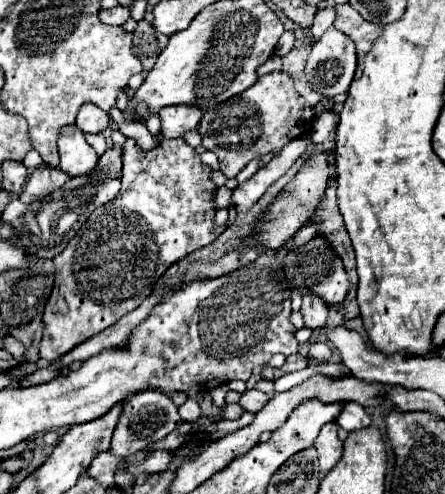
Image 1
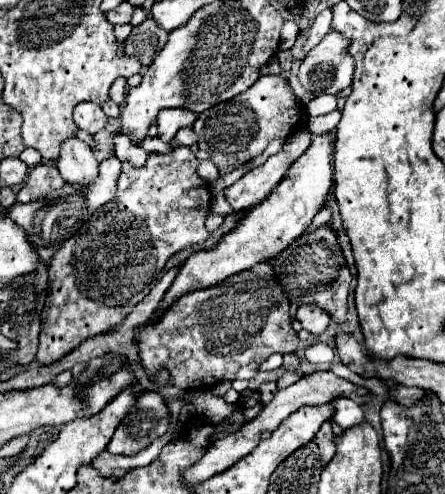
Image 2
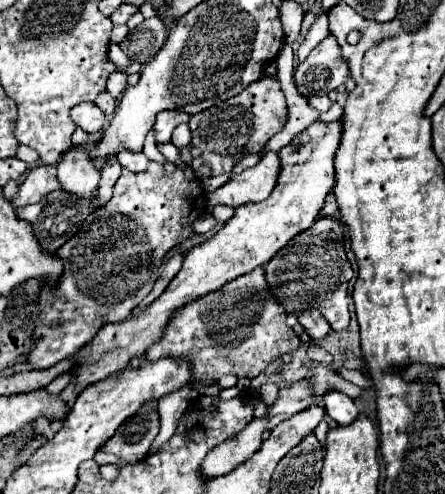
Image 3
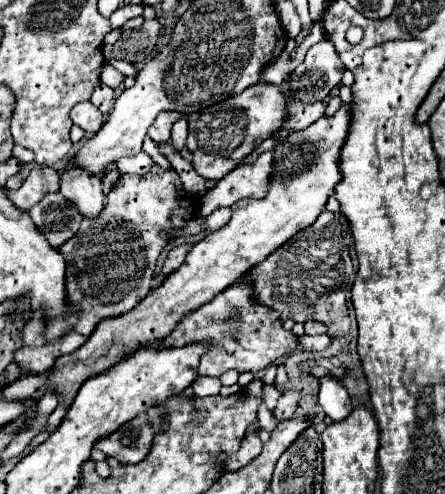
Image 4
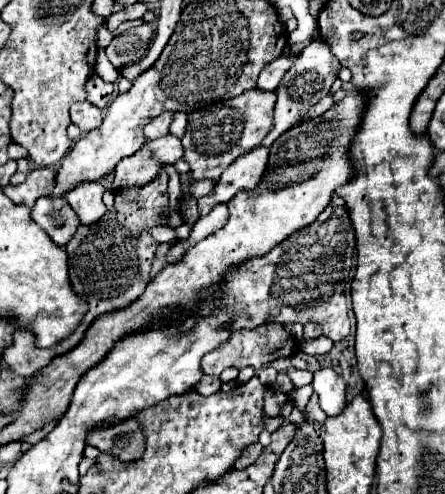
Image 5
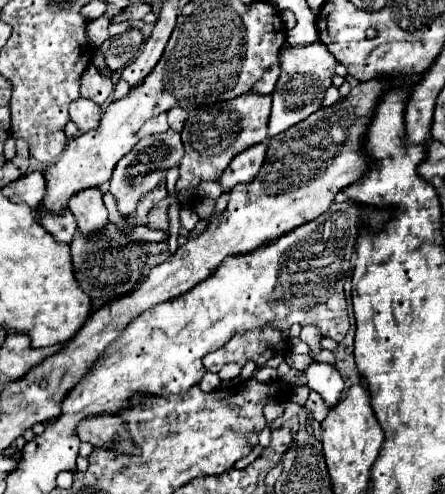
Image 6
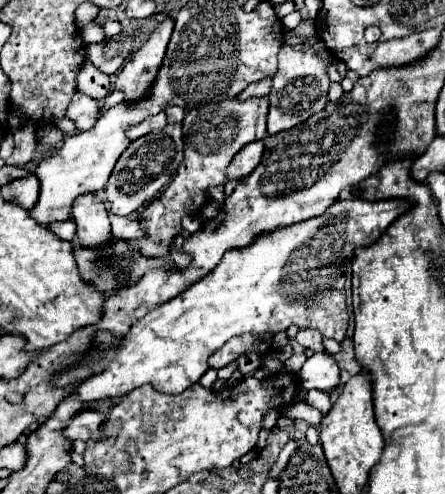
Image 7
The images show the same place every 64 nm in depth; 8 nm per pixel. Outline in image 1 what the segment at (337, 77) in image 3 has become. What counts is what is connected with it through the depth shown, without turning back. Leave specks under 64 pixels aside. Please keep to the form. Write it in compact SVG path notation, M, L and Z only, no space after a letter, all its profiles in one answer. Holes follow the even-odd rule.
M328 28L326 34L314 42L306 78L310 86L322 96L344 94L354 78L356 70L356 46L350 36L336 28Z

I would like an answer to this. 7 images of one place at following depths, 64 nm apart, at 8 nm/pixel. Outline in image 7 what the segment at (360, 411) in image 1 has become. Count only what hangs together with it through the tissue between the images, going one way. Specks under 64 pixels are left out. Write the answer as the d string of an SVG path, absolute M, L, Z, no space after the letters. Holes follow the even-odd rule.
M326 352L312 354L300 370L300 380L302 380L300 382L302 388L316 388L316 390L330 394L332 390L336 390L340 386L338 364Z

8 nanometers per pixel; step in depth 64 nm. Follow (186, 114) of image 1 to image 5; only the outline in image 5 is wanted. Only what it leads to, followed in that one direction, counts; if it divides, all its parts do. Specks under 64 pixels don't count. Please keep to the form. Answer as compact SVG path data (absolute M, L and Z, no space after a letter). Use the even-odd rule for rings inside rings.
M160 114L158 118L154 118L146 128L144 128L144 134L148 140L156 140L160 136L166 136L168 134L168 128L170 128L170 122L172 122L172 114Z

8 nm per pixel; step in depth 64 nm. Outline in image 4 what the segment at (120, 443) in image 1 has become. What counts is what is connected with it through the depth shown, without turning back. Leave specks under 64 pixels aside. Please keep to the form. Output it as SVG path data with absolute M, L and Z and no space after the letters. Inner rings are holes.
M142 412L134 420L128 420L114 434L96 442L96 448L106 456L116 458L122 464L136 464L144 460L148 448L152 446L154 428L148 420L148 414Z

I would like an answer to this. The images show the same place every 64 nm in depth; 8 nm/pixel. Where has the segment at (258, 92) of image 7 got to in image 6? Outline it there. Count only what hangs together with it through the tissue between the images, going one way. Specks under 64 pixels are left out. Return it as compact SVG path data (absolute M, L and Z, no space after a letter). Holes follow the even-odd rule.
M274 64L268 72L264 72L264 76L254 84L252 90L260 92L260 94L272 94L278 78L280 78L280 64Z

